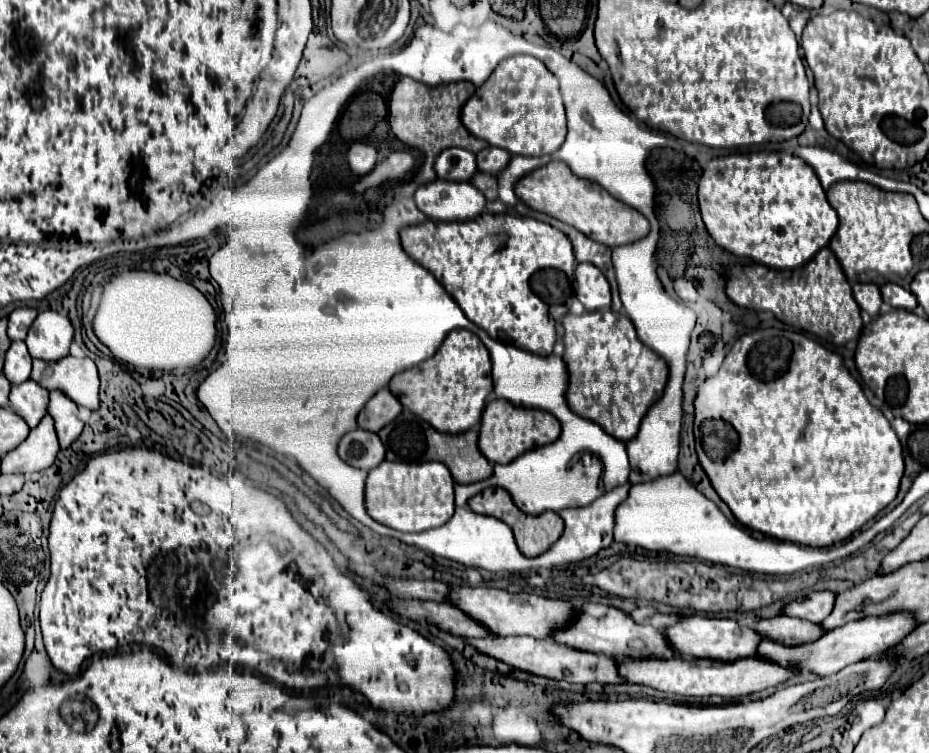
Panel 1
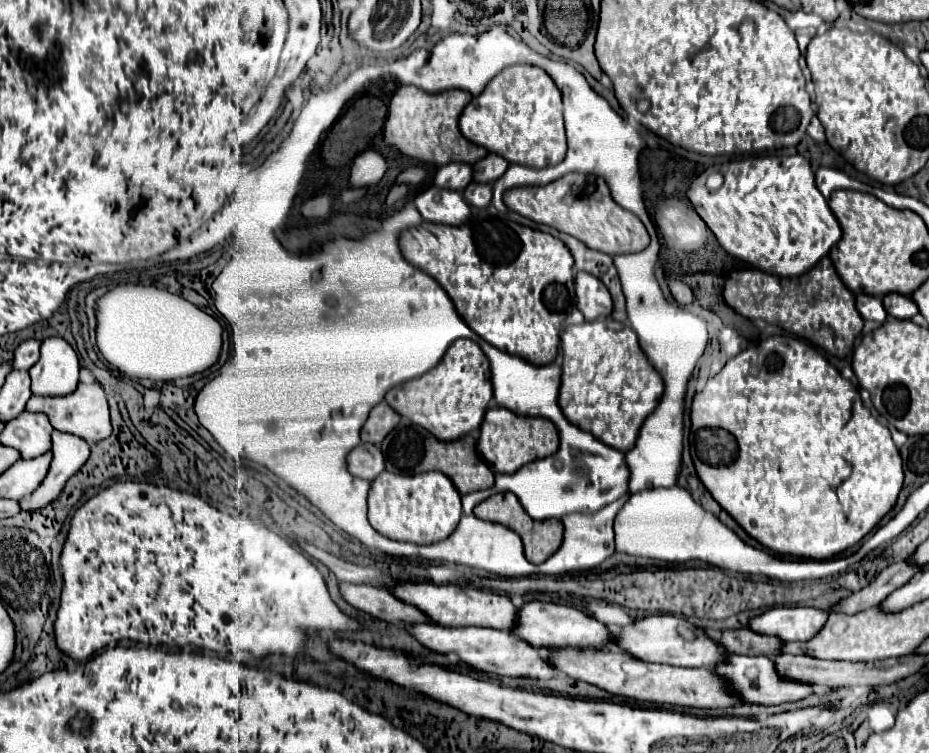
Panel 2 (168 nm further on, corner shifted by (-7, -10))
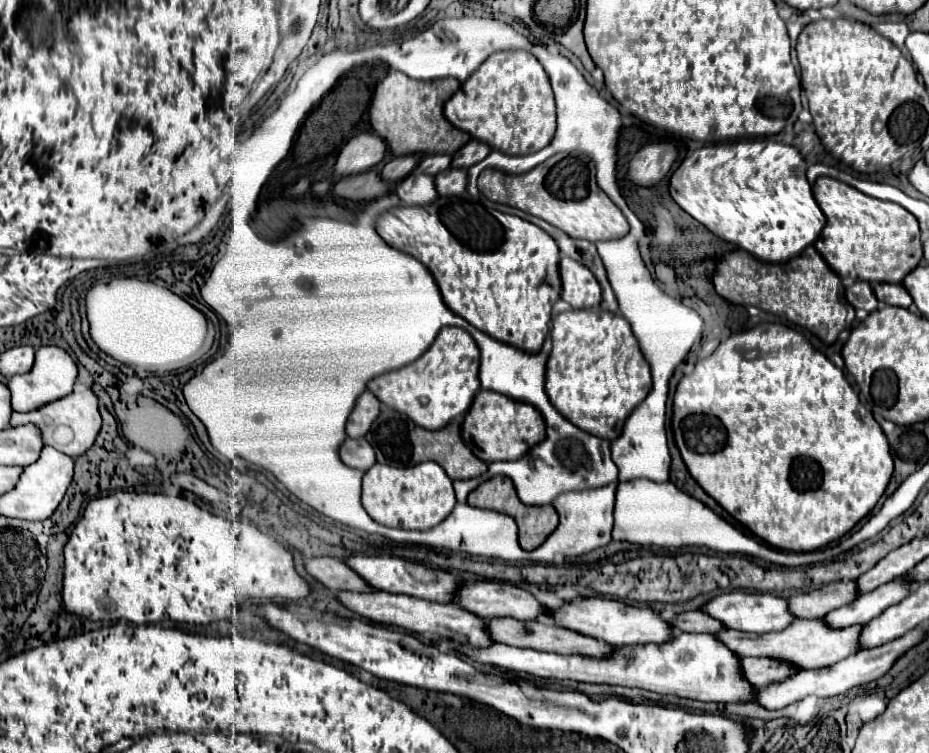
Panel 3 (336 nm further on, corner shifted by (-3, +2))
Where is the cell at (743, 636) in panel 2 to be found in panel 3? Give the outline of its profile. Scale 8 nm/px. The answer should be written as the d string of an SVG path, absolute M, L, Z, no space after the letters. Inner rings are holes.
M688 611L688 613L680 613L674 619L670 619L670 625L676 631L688 631L688 633L718 633L720 629L724 629L722 623L718 623L716 619L708 617L702 611Z

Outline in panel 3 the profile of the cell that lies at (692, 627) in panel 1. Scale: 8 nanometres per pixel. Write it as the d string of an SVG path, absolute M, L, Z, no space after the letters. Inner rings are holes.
M584 597L580 601L564 603L556 609L550 609L550 617L558 627L580 631L586 637L600 639L608 645L646 645L646 643L666 643L672 639L672 627L650 607L638 609L624 601L606 599L606 597Z

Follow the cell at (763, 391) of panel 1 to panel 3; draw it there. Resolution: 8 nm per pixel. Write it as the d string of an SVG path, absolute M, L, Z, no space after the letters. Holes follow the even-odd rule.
M760 323L754 329L730 335L726 341L722 341L716 347L716 351L710 357L700 359L694 371L682 377L682 381L676 387L674 401L672 401L672 431L674 431L676 447L680 449L680 455L688 467L688 473L694 477L694 481L738 523L748 527L756 537L760 537L768 545L782 551L806 553L806 551L820 549L828 545L830 541L836 541L842 535L846 535L878 503L894 469L890 447L880 425L876 423L872 413L860 403L858 395L848 385L842 369L832 365L826 359L826 355L816 351L806 341L804 335L800 335L798 331L782 323Z

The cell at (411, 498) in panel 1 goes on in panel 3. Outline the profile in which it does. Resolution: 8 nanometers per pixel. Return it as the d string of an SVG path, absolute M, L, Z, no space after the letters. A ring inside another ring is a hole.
M376 463L364 473L362 505L374 521L386 527L432 529L450 515L456 505L456 495L452 479L442 471L442 467L438 467L438 463L418 463L406 469Z

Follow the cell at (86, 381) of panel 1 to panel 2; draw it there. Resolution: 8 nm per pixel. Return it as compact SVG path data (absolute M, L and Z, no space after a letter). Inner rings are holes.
M78 383L78 391L74 395L62 395L62 397L42 397L42 395L32 395L28 405L28 411L42 411L48 415L50 423L54 429L74 433L88 443L96 443L100 439L106 439L112 433L112 423L110 423L110 413L108 413L108 401L106 395L100 387L100 383Z

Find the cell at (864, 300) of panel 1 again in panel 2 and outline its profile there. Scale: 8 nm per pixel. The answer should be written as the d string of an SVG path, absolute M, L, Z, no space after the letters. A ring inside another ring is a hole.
M860 293L856 295L856 309L862 315L862 319L870 319L878 323L886 321L886 309L882 307L882 297Z

